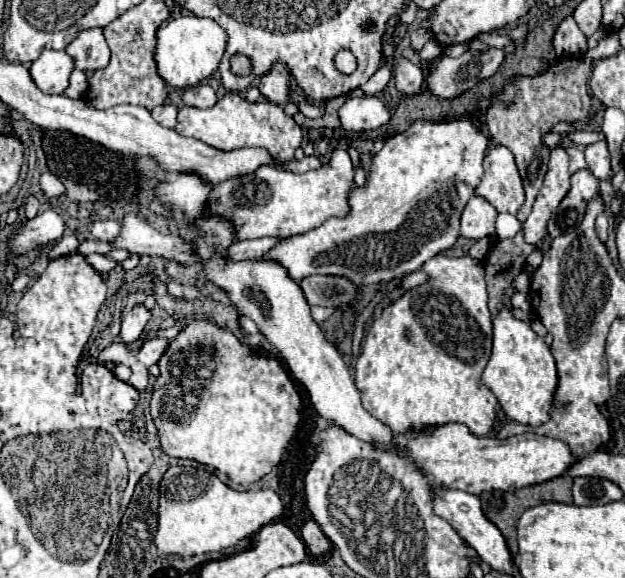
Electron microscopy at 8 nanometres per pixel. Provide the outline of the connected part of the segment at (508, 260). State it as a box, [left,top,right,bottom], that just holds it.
[484,230,536,314]

